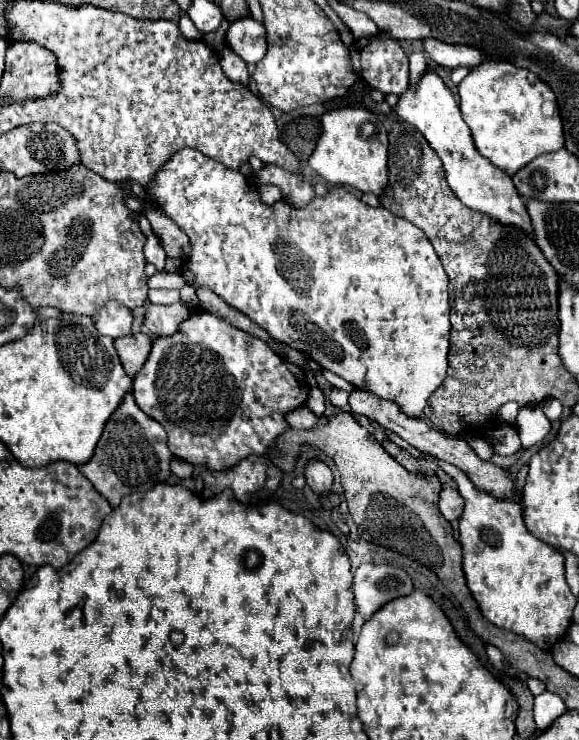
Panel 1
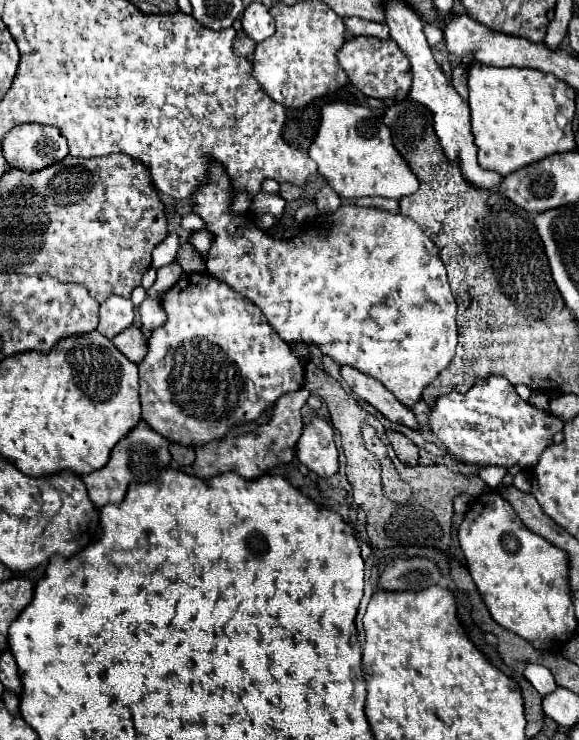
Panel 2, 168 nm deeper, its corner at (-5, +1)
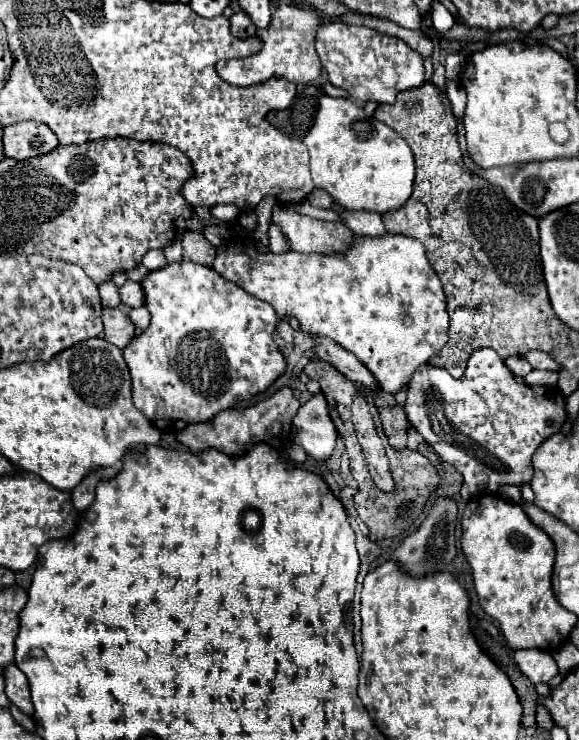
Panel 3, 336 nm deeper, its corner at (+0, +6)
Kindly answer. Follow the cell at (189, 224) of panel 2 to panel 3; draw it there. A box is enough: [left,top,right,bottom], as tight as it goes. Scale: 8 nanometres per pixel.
[209,204,239,222]

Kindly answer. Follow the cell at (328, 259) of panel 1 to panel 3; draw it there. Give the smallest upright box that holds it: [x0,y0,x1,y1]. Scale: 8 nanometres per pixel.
[213,234,449,394]

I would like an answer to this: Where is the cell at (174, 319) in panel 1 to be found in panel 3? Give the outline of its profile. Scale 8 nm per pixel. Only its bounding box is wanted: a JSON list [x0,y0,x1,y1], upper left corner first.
[129,306,151,330]

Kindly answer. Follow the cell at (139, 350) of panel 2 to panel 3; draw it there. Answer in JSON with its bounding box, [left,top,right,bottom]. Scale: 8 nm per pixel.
[103,308,135,350]

